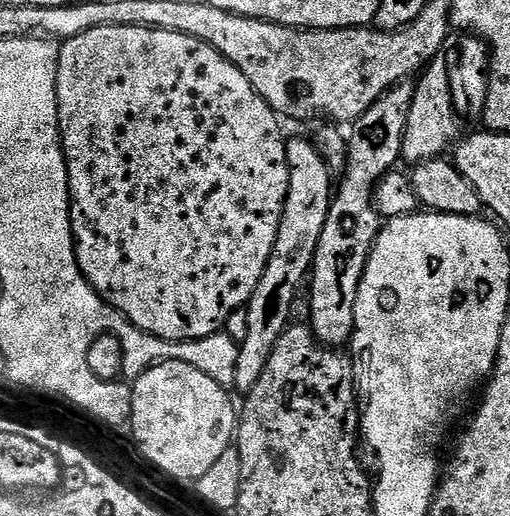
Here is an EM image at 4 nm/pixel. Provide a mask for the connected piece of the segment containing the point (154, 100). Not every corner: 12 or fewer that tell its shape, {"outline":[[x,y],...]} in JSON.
{"outline":[[59,45],[76,261],[160,340],[270,262],[281,117],[214,46]]}

